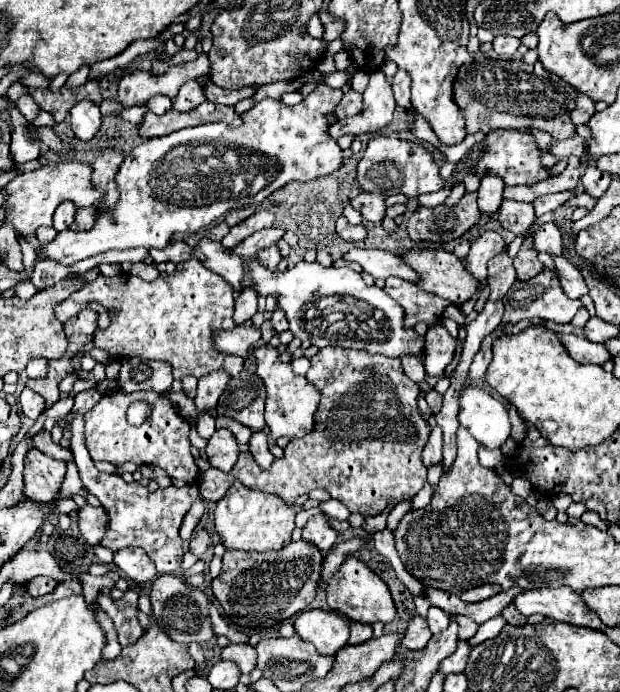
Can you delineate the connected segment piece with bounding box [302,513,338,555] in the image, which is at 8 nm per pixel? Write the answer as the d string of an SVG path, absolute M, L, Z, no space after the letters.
M320 513L320 515L314 515L314 517L308 519L306 527L302 529L302 539L308 541L308 543L312 543L312 545L316 545L316 547L322 549L322 553L326 555L326 553L332 549L332 545L336 543L338 531L334 531L334 529L328 525L326 515Z

